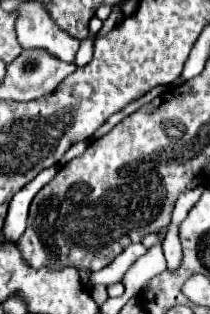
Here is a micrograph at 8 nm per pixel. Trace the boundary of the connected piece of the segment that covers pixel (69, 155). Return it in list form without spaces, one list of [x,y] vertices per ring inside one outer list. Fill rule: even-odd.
[[[81,141],[78,142],[78,144],[72,144],[72,146],[70,146],[70,150],[64,154],[64,158],[60,160],[60,164],[65,165],[66,162],[70,162],[72,158],[76,158],[83,154],[86,150],[86,146],[88,146],[87,141]]]

